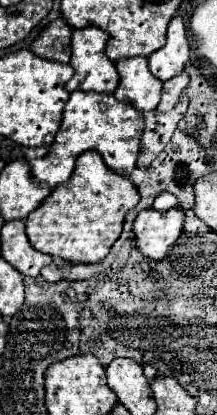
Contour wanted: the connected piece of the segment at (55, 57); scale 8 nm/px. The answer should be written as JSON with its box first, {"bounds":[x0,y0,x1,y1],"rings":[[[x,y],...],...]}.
{"bounds":[30,19,72,63],"rings":[[[56,19],[40,31],[40,35],[34,39],[30,49],[42,59],[68,63],[70,61],[70,37],[72,37],[72,27],[68,27],[64,19]]]}

